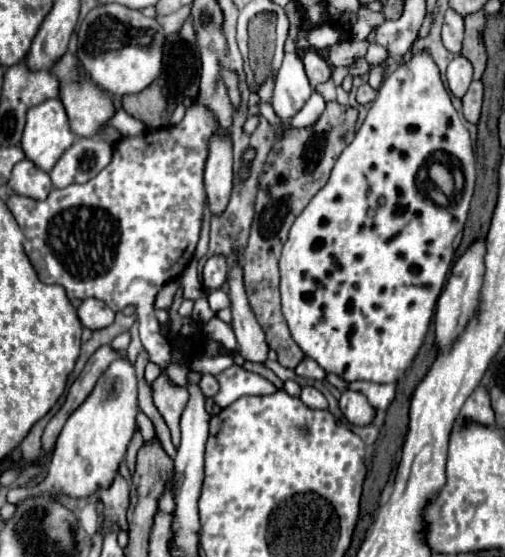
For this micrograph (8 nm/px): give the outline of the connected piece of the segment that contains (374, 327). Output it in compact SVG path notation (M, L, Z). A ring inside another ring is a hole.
M423 51L415 57L411 57L409 61L405 61L397 71L393 71L381 85L379 89L379 97L373 103L373 107L369 109L367 119L363 121L361 129L357 131L353 143L341 153L341 157L337 159L331 177L327 181L327 185L311 199L311 203L303 209L303 213L295 219L291 231L289 231L289 239L283 245L283 253L279 259L279 271L281 271L281 301L283 301L283 315L285 321L289 325L291 337L293 341L303 349L303 353L307 357L311 357L313 361L317 361L327 373L335 373L339 377L343 377L345 381L375 381L375 383L391 383L397 381L405 369L411 365L413 357L417 355L425 333L429 329L435 305L437 305L437 297L441 295L441 289L445 285L447 273L451 269L453 263L453 239L459 231L463 231L465 219L467 219L467 211L469 211L469 203L471 203L471 195L473 195L473 187L475 187L475 159L473 159L473 149L471 149L471 139L469 139L469 131L465 129L465 125L461 123L457 111L451 105L451 97L447 93L447 89L441 83L439 77L439 69L437 65L431 61L429 53ZM437 151L449 155L455 163L465 165L465 185L461 191L455 193L455 197L451 199L451 203L447 207L435 205L433 201L429 201L425 195L419 193L419 187L415 185L417 173L421 169L421 165L435 155ZM379 197L385 199L383 205L379 205Z

